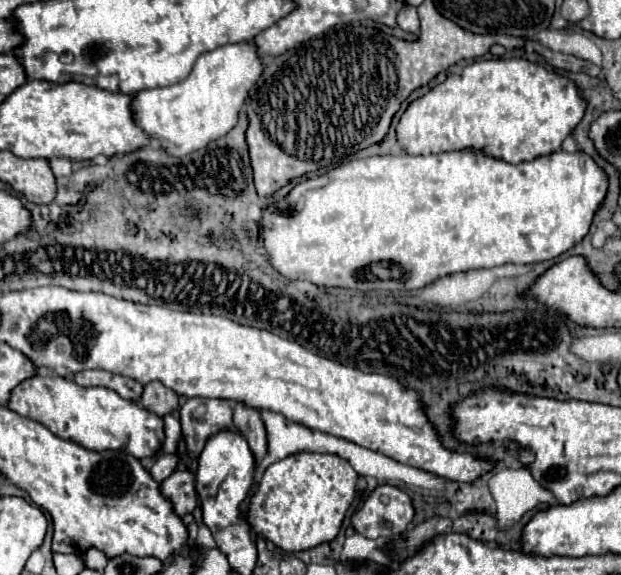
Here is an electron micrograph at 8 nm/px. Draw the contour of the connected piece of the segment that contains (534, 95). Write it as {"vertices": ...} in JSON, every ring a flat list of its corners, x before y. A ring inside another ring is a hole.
{"vertices":[[492,58,474,62,458,74,450,74,424,98,412,102,400,118,398,144,408,154,438,154,474,148,510,164,520,164,560,150,564,138,572,134,584,112,586,100,570,78,550,72,538,62,530,62,526,58]]}

